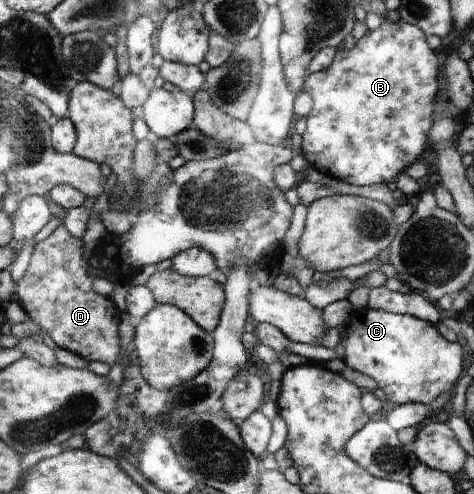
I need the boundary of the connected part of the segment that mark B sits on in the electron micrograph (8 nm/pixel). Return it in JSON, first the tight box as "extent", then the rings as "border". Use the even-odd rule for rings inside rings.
{"extent":[301,20,439,187],"border":[[[385,20],[377,30],[368,30],[351,50],[337,49],[333,64],[327,70],[309,71],[305,79],[304,91],[311,96],[312,106],[306,116],[301,153],[308,167],[322,177],[329,176],[361,187],[394,181],[427,148],[433,102],[439,90],[437,76],[439,60],[429,48],[427,36],[421,28],[404,20],[395,24]]]}

